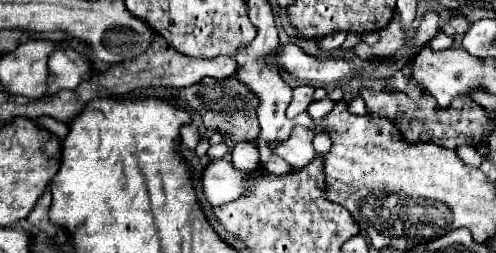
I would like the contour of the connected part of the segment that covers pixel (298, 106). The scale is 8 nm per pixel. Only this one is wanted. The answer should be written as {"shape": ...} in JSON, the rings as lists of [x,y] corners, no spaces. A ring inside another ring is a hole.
{"shape":[[[302,84],[302,86],[294,88],[294,98],[292,98],[292,102],[290,102],[290,106],[286,110],[287,118],[293,119],[298,114],[306,112],[306,108],[314,102],[314,90],[316,88],[310,86],[310,84]]]}

